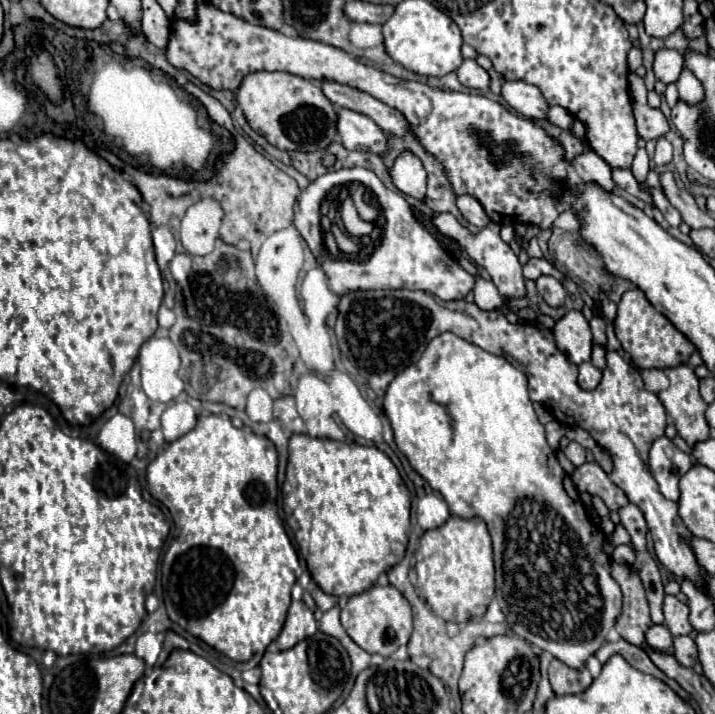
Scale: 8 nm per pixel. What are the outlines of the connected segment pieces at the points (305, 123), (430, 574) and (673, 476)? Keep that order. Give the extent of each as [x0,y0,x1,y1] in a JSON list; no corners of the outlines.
[[237,72,339,152],[415,516,495,622],[649,436,691,502]]

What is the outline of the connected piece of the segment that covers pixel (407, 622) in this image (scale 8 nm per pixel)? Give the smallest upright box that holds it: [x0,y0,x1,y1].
[341,584,413,656]

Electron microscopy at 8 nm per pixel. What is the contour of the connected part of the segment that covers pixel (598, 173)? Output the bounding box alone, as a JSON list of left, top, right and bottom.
[567,150,613,190]

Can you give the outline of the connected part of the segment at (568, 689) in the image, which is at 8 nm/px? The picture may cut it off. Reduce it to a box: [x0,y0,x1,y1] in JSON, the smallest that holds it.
[549,660,593,696]

